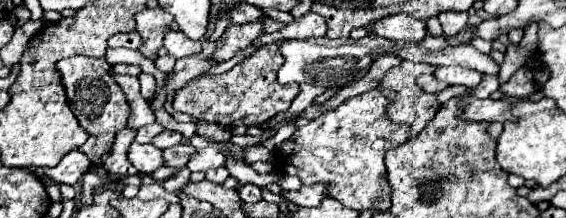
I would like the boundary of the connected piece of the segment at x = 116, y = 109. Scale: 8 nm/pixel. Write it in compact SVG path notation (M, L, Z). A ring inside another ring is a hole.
M71 56L57 64L57 70L61 72L63 86L67 92L67 102L83 126L83 130L89 134L87 142L79 148L91 162L99 162L99 158L111 150L115 142L115 134L125 128L129 118L129 104L125 94L119 90L119 84L111 78L109 70L103 66L103 58L87 58L87 56Z

